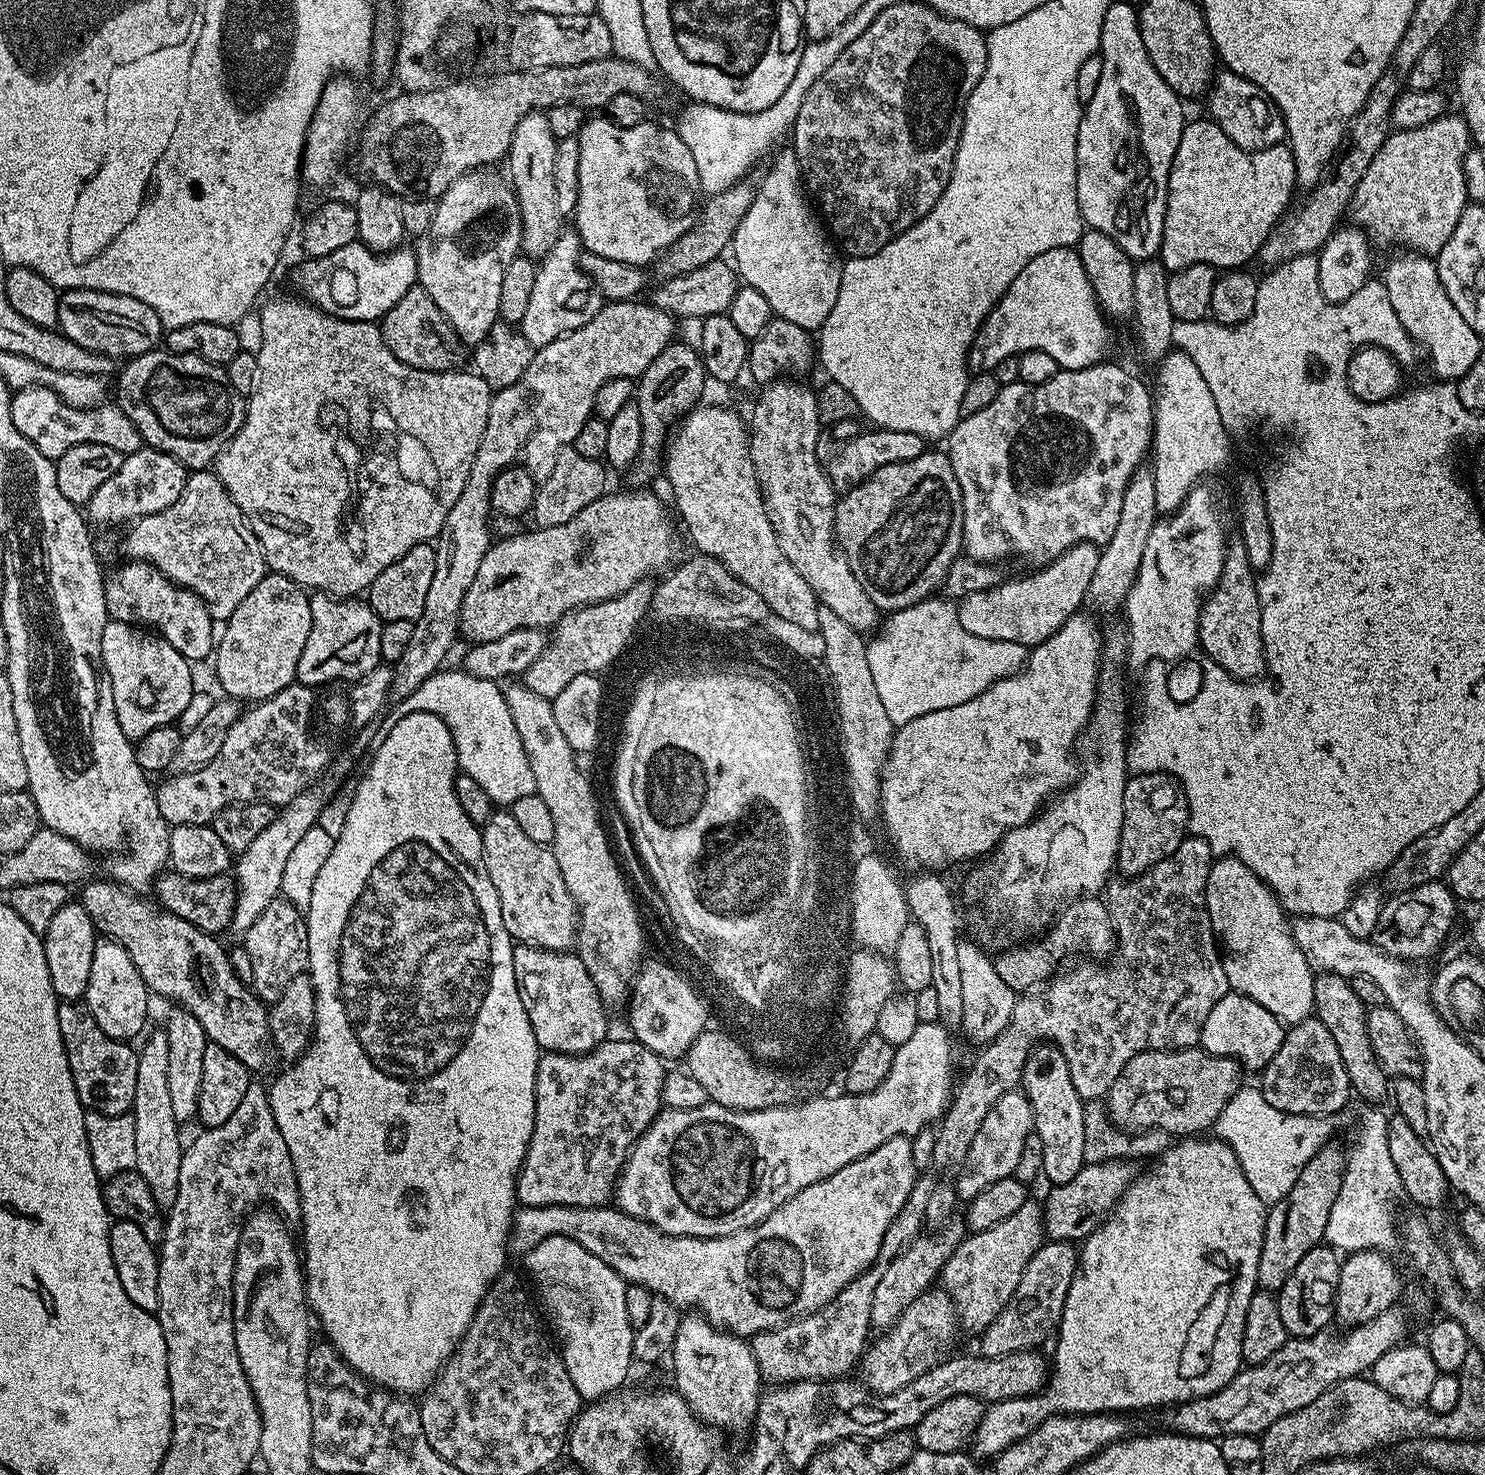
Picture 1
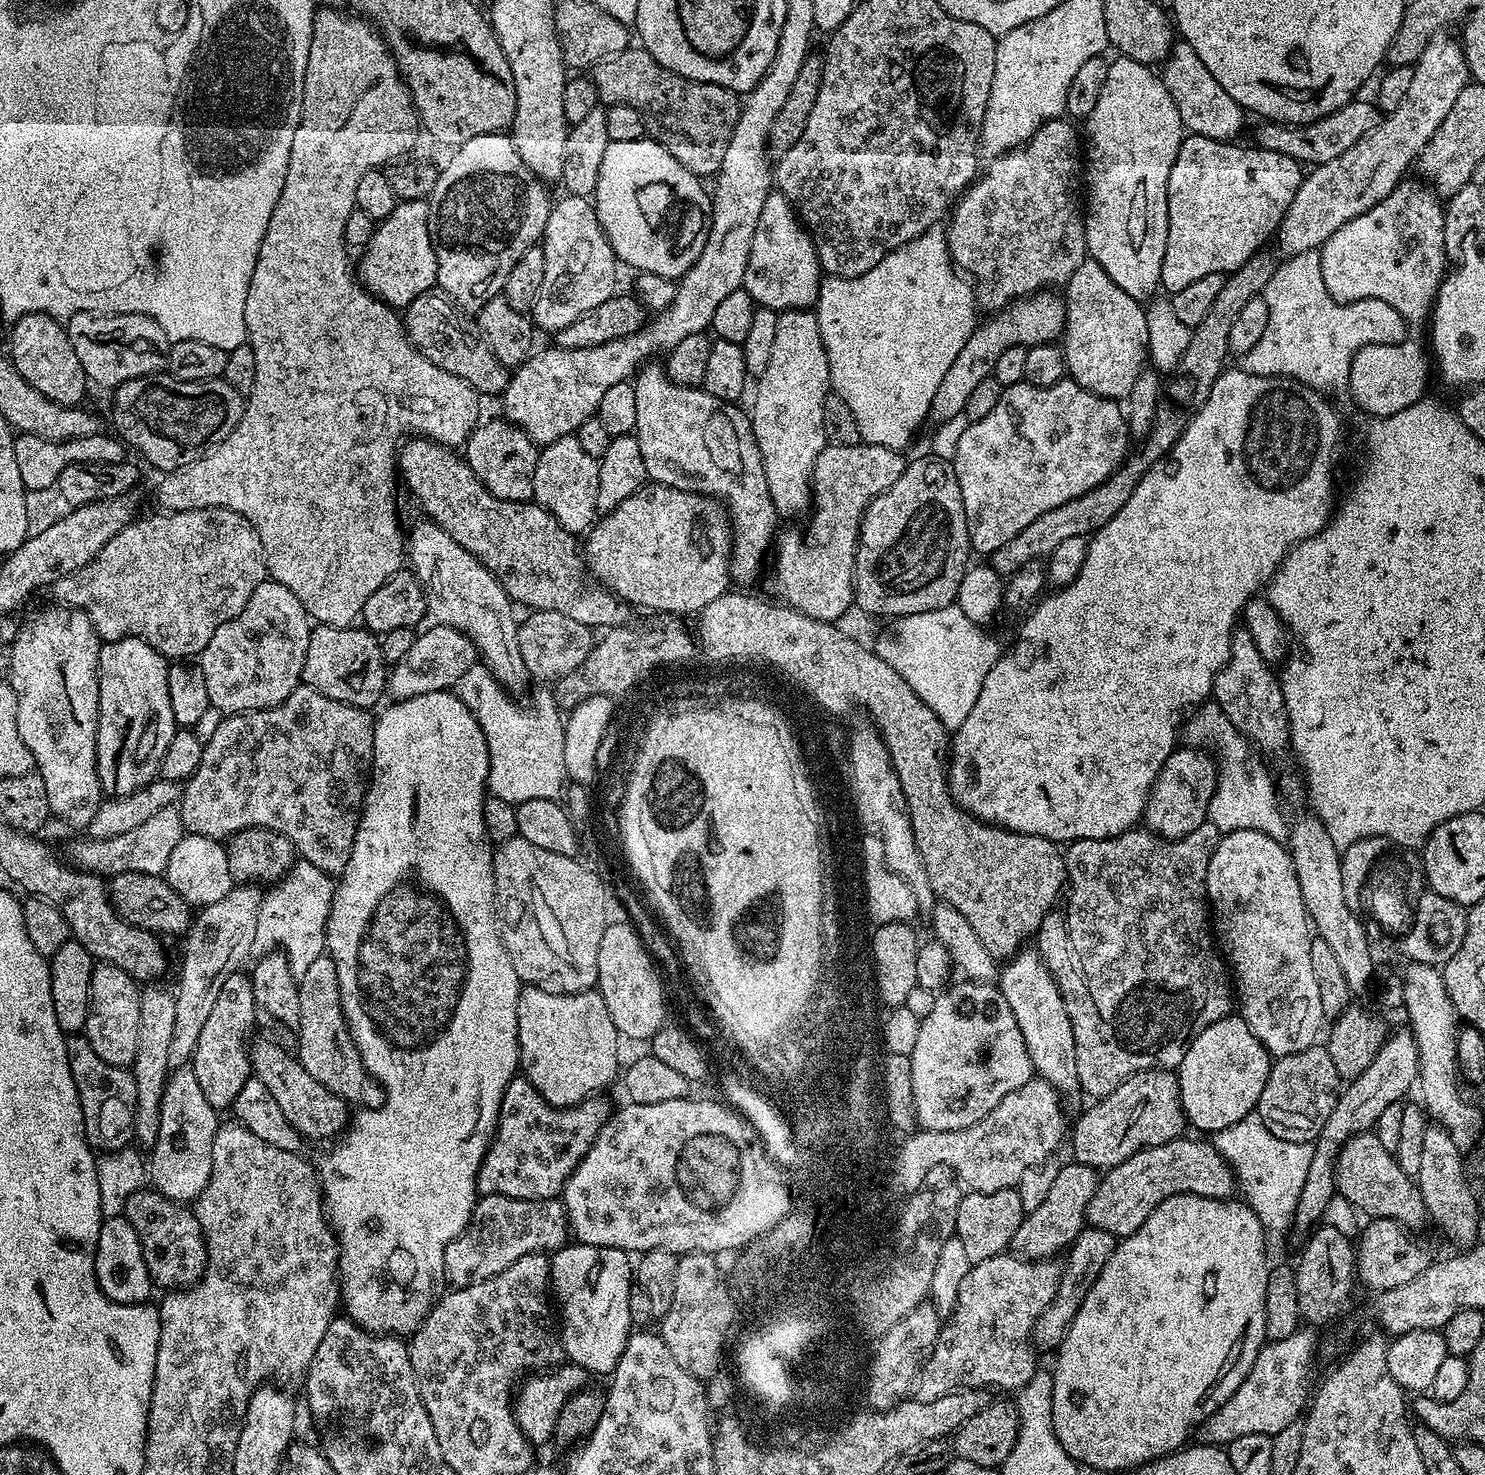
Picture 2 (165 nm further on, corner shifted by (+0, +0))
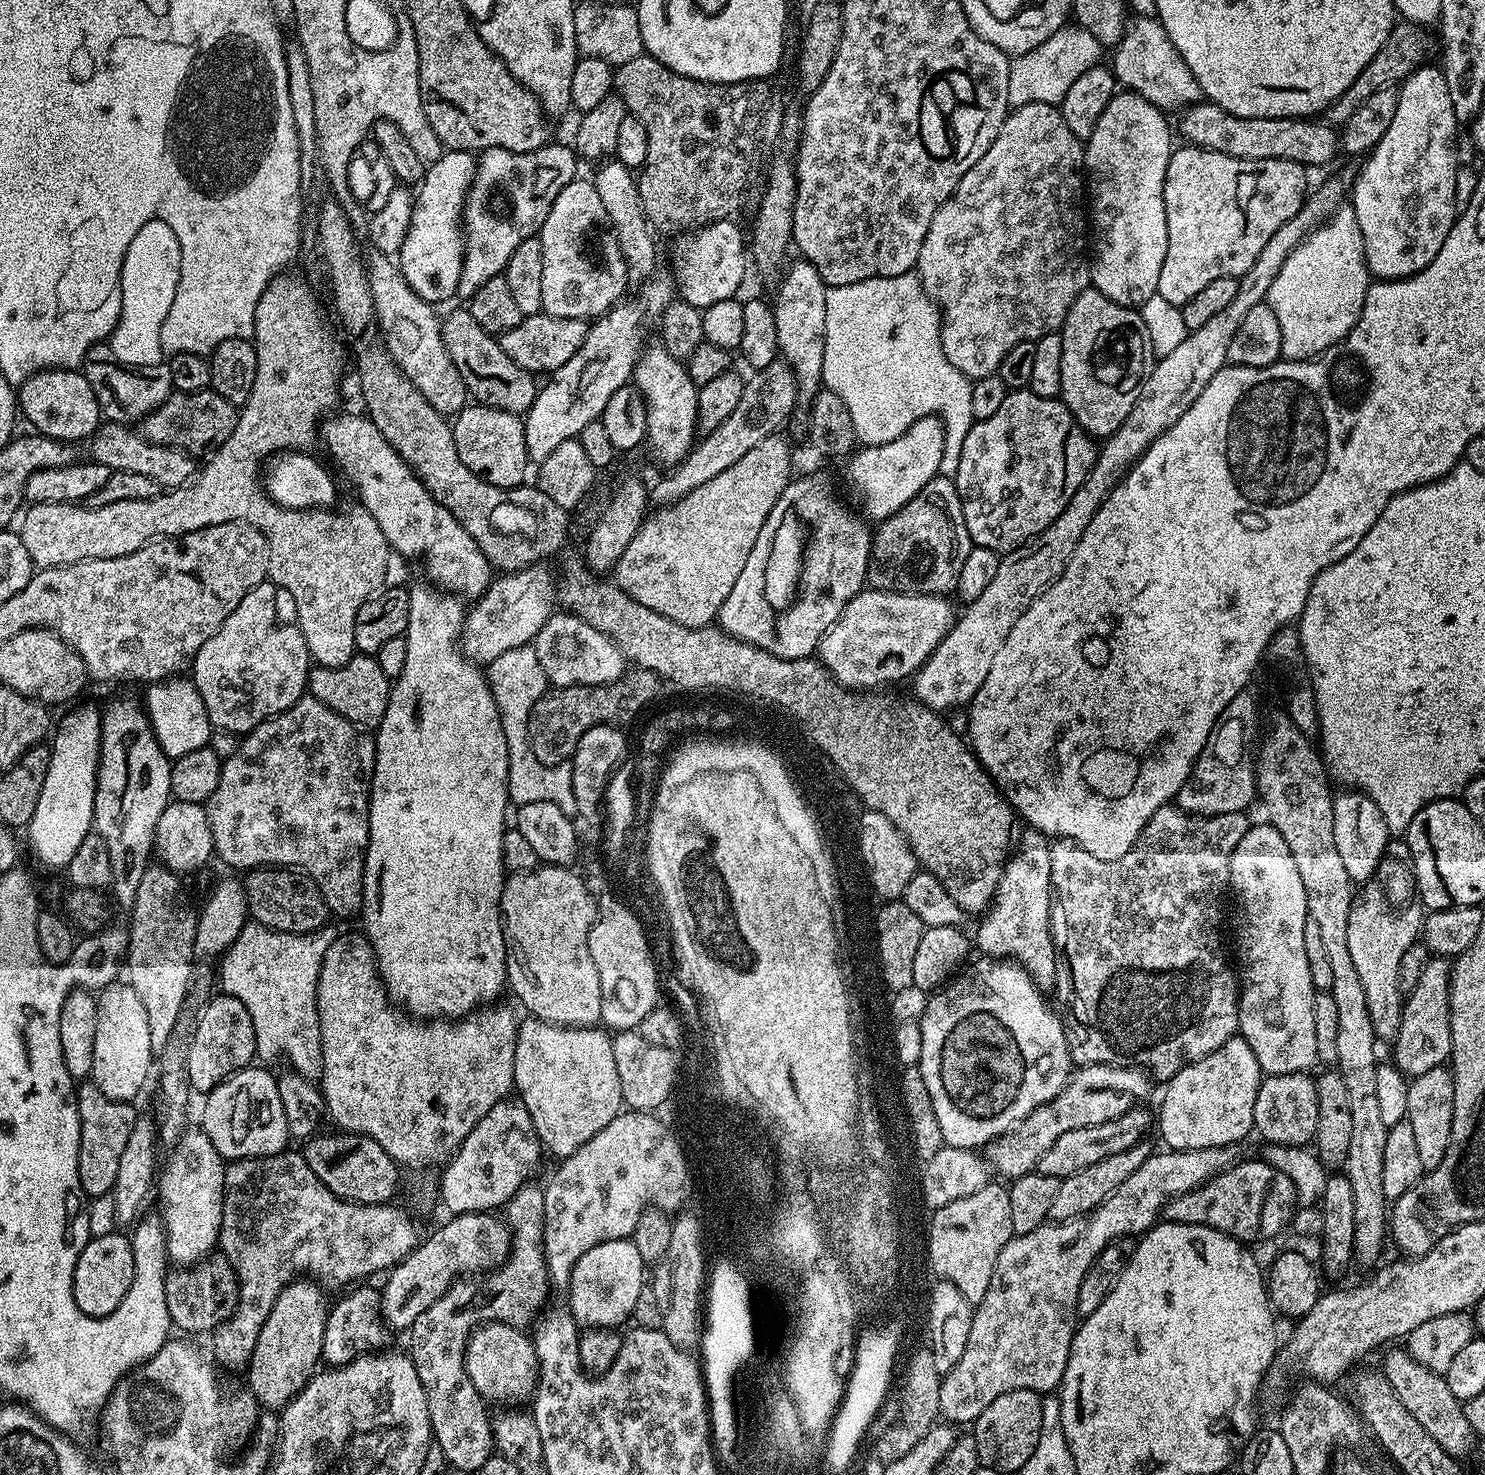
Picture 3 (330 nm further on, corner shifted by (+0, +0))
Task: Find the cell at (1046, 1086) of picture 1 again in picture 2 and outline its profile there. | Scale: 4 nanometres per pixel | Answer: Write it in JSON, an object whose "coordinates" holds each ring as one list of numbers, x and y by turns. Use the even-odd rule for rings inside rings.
{"coordinates":[[1021,950,999,969,998,987,1006,998,1010,1010,1014,1014,1014,1022,1018,1022,1018,1030,1022,1030,1022,1038,1026,1042,1026,1050,1030,1054,1033,1073,1039,1079,1050,1082,1061,1097,1068,1098,1081,1091,1078,1078,1078,1054,1074,1050,1074,1026,1070,1026,1070,1014,1066,1014,1066,1002,1062,1002,1062,994,1044,964,1043,955,1039,951]]}

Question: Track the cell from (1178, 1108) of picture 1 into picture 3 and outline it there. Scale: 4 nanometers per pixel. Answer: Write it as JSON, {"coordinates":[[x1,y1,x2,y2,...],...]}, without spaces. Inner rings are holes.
{"coordinates":[[1137,1106,1131,1108,1126,1114,1114,1118,1110,1122,1102,1122,1093,1128,1070,1130,1070,1134,1062,1134,1046,1154,1042,1154,1038,1170,1044,1176,1053,1176,1064,1180,1067,1176,1078,1174,1086,1170,1086,1166,1094,1166,1094,1162,1102,1162,1114,1154,1122,1154,1122,1150,1130,1150,1135,1144,1141,1143,1148,1132,1148,1127,1153,1127,1154,1116,1147,1112,1147,1107]]}

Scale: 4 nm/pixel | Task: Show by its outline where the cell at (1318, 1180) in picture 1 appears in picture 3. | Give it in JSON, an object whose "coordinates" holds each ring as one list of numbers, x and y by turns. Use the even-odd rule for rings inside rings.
{"coordinates":[[1430,958,1417,984,1403,1001,1404,1013,1400,1015,1400,1029,1394,1041,1394,1063,1405,1077,1421,1076,1426,1070,1443,1068,1449,1063,1452,1054,1451,982,1452,964,1444,958]]}

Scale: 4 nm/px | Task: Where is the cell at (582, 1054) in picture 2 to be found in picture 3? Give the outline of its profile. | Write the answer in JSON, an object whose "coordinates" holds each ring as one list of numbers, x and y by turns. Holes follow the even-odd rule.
{"coordinates":[[528,1018,516,1033,514,1068,518,1099,530,1114,545,1153,553,1152,556,1158,574,1155,622,1111,612,1036,603,1027,563,1028]]}

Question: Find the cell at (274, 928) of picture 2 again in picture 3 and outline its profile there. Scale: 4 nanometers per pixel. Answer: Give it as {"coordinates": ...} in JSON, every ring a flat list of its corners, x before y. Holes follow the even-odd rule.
{"coordinates":[[249,922,219,961,219,991,225,996,238,998,250,1014,257,1057,265,1065,272,1066,275,1060,285,1056,295,1071,313,1082,319,1081,320,1067,324,1065,316,1013,318,974,326,950,330,950,337,935,337,929,332,929,332,926,299,936]]}

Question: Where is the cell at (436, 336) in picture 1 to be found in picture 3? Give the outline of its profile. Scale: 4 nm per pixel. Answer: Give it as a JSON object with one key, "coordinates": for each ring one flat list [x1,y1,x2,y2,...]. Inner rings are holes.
{"coordinates":[[461,306,448,317,445,315,440,329,446,350,454,366,458,366,464,384,468,387,468,395,475,403,517,414,527,413,538,391,537,377,518,366,518,362,514,362,514,358,502,350,499,339,493,333,482,330,478,322,474,322,467,307]]}

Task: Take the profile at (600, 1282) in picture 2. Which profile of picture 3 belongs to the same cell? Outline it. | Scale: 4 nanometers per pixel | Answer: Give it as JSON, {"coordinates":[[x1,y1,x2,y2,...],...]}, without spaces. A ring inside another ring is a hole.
{"coordinates":[[631,1239,611,1240,594,1246,594,1250,586,1250,578,1260,572,1277,569,1278,567,1305,581,1329,615,1328,631,1317,634,1306,638,1302,638,1294,646,1286,646,1262,642,1254,638,1254,638,1246]]}

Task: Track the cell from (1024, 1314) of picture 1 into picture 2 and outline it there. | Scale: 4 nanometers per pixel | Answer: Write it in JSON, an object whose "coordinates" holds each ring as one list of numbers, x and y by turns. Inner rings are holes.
{"coordinates":[[1085,1226,1078,1234,1078,1238,1074,1238,1074,1242,1066,1252,1068,1268,1066,1264,1056,1297,1050,1302,1050,1306,1046,1306,1043,1314,1036,1319,1036,1328,1032,1332,1035,1347,1041,1353,1052,1354,1059,1349,1061,1342,1066,1338,1066,1330,1070,1326,1070,1322,1074,1322,1074,1314,1078,1314,1078,1306,1082,1306,1090,1286,1094,1286,1098,1274,1102,1274,1102,1266,1106,1266,1110,1254,1114,1254,1117,1243,1117,1237,1110,1235,1106,1230,1098,1230,1091,1226]]}

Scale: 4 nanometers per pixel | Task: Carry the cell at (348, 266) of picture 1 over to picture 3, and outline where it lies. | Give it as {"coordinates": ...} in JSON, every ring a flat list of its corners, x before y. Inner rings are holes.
{"coordinates":[[455,150,441,151,440,157,433,164,424,169,424,179,420,181,414,192,410,230,406,230,406,238,402,242,398,253,398,263,402,278,427,304,440,306,443,300,453,299,458,290,458,278,462,274,464,261,464,229,462,217,464,203,468,197,468,188,476,173,477,157,471,152,457,152]]}

